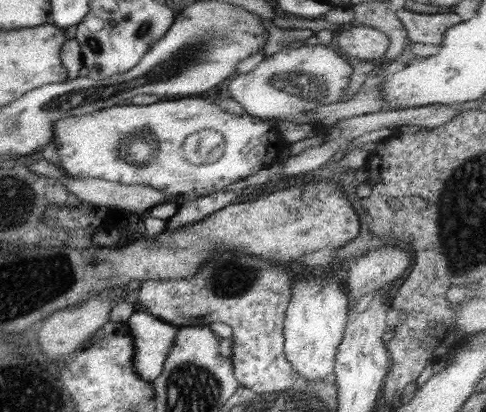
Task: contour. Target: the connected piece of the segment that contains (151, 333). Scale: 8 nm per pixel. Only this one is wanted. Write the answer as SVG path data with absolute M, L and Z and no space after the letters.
M140 309L136 310L126 323L135 345L135 373L143 380L153 382L163 372L163 364L174 345L179 327Z

